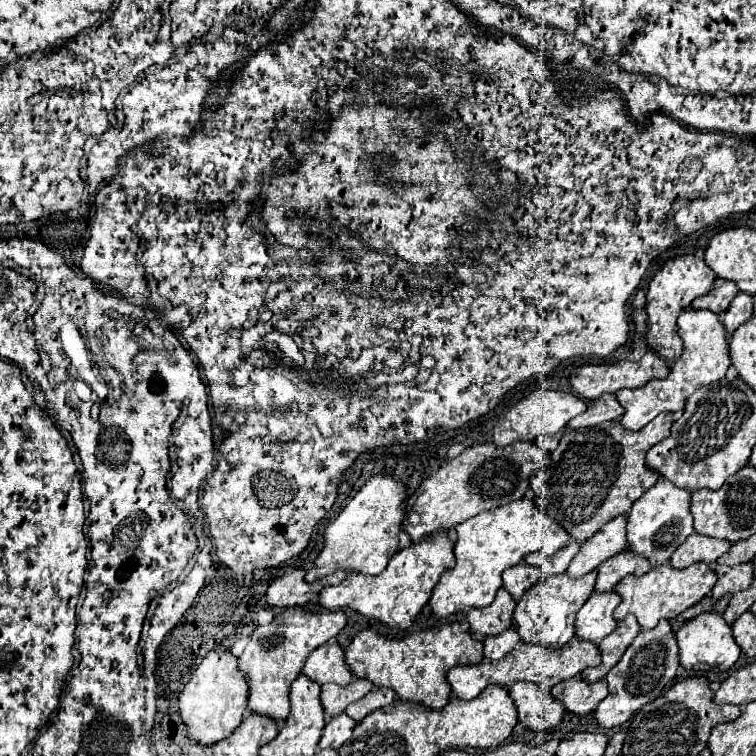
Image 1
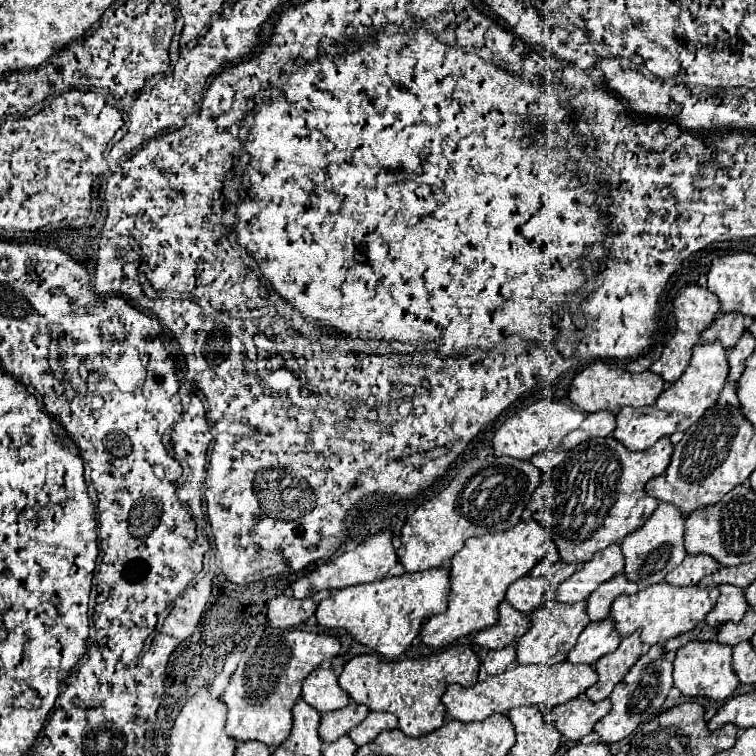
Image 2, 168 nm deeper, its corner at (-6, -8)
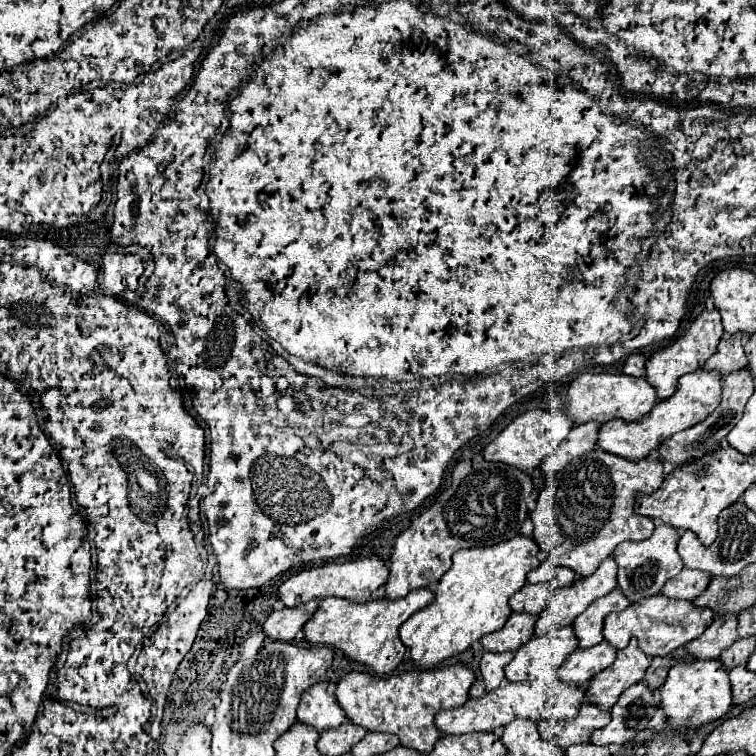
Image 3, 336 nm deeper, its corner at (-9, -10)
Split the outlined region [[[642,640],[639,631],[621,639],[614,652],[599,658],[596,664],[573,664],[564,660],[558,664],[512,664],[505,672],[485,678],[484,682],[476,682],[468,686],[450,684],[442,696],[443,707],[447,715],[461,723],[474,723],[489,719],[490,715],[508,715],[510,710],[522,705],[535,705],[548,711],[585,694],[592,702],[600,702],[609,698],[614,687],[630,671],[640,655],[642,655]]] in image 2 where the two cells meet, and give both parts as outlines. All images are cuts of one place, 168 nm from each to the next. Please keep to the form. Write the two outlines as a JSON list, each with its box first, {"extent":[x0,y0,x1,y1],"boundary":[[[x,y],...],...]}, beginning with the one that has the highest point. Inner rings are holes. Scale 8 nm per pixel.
[{"extent":[584,631,642,702],"boundary":[[[639,631],[621,639],[620,644],[614,652],[599,658],[594,665],[595,672],[598,674],[597,682],[584,693],[592,702],[600,702],[609,698],[614,687],[630,671],[640,655],[642,655],[642,640]]]},{"extent":[442,659,598,723],"boundary":[[[568,659],[553,665],[515,663],[510,665],[505,672],[485,678],[484,682],[479,681],[468,686],[450,684],[442,696],[442,702],[443,707],[446,707],[447,715],[451,716],[453,720],[459,720],[461,723],[474,723],[489,719],[490,715],[497,715],[497,713],[508,715],[510,710],[522,705],[535,705],[535,707],[541,707],[542,710],[548,711],[558,707],[559,704],[565,704],[568,700],[583,695],[597,680],[598,674],[593,665],[573,664]]]}]

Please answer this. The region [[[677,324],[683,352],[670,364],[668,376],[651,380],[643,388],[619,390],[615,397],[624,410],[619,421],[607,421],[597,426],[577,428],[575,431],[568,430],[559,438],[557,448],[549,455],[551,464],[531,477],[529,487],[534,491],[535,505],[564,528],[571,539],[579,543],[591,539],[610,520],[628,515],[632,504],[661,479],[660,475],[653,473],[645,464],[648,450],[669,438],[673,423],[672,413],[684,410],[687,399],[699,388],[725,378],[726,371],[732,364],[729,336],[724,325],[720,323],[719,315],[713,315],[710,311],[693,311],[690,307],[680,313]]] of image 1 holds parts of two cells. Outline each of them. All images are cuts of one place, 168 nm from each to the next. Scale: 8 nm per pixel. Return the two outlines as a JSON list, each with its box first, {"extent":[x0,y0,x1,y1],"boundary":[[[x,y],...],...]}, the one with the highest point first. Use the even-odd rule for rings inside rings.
[{"extent":[615,307,732,431],"boundary":[[[690,307],[680,313],[677,324],[678,335],[683,343],[683,352],[675,362],[670,364],[668,376],[651,380],[643,388],[623,389],[615,394],[616,400],[624,410],[619,423],[627,430],[640,431],[662,413],[684,410],[691,394],[697,392],[699,388],[725,378],[726,371],[732,364],[729,336],[725,332],[724,325],[720,323],[719,315],[713,315],[710,311],[693,311]]]},{"extent":[529,413,672,543],"boundary":[[[662,413],[637,432],[623,428],[619,421],[607,421],[597,426],[577,428],[575,431],[568,430],[559,438],[557,448],[549,455],[551,464],[531,477],[529,487],[534,491],[535,505],[564,528],[571,539],[579,543],[591,539],[610,520],[628,515],[632,504],[661,479],[660,475],[646,466],[645,460],[652,446],[669,438],[672,415]]]}]

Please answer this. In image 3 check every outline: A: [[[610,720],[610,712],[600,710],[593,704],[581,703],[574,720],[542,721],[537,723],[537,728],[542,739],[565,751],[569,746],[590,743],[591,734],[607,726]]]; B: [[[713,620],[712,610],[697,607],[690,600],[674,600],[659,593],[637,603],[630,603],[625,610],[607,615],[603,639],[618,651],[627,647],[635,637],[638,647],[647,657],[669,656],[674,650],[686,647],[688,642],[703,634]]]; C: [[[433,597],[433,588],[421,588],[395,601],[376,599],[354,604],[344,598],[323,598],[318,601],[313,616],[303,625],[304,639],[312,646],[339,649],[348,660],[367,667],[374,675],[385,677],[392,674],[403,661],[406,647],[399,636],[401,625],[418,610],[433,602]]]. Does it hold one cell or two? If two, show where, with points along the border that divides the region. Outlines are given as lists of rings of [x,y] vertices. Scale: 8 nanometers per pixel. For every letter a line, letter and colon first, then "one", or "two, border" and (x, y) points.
A: one
B: one
C: one

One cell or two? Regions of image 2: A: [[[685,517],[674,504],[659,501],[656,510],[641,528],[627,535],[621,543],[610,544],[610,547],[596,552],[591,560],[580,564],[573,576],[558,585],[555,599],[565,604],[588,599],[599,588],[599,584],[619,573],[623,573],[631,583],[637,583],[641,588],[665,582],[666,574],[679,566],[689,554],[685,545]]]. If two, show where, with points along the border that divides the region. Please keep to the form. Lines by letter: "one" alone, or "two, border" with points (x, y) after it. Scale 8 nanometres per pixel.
A: two, border (621, 543), (622, 558), (623, 572)

